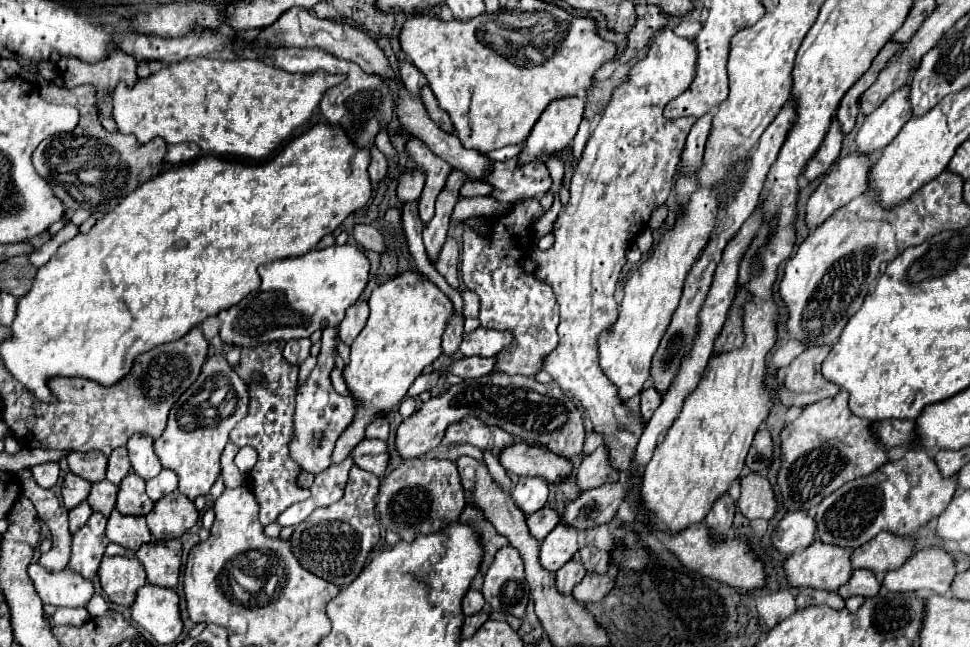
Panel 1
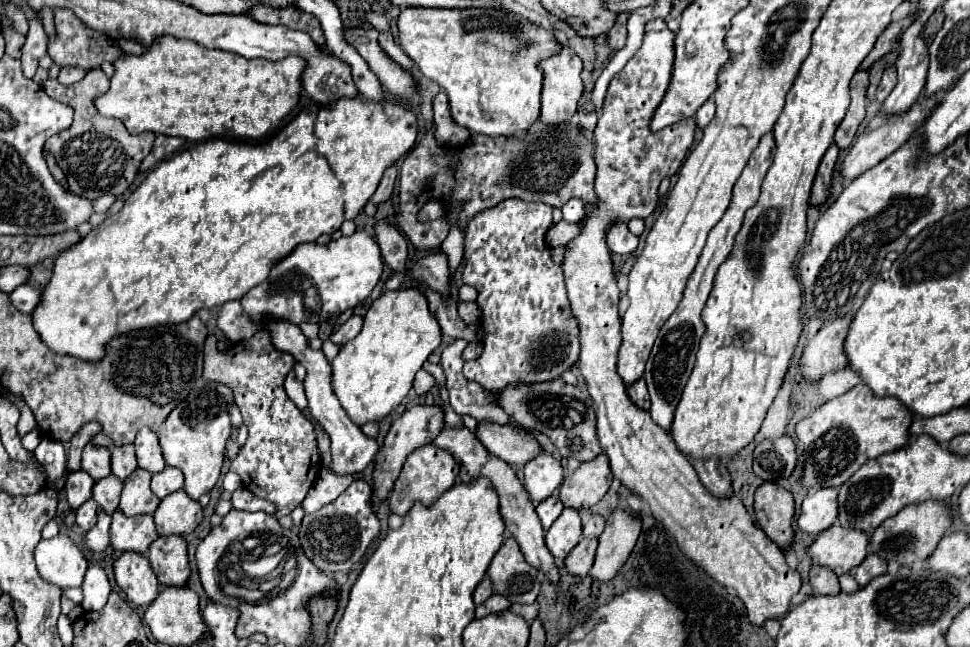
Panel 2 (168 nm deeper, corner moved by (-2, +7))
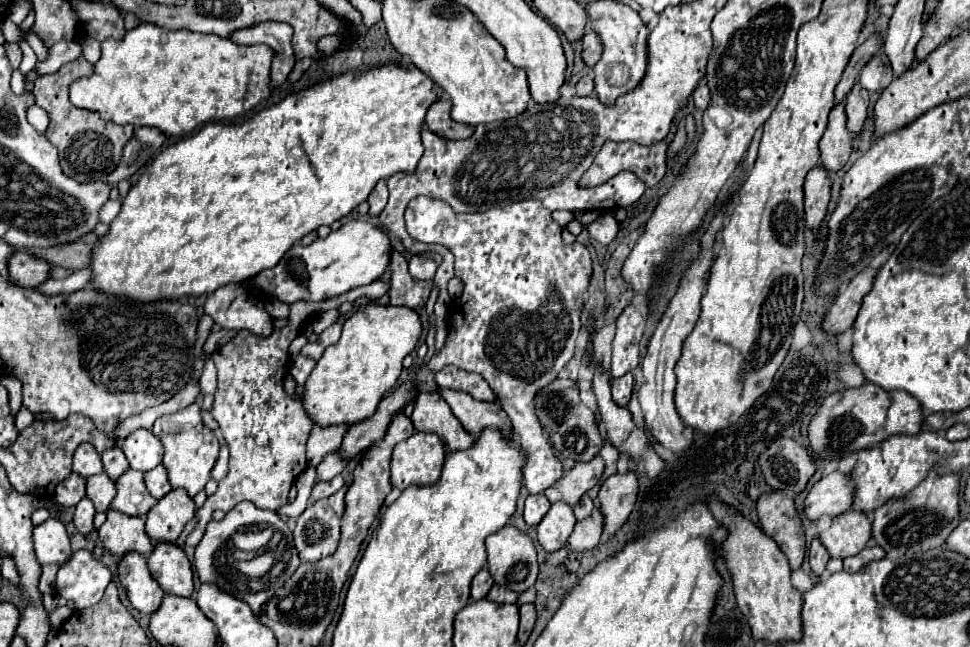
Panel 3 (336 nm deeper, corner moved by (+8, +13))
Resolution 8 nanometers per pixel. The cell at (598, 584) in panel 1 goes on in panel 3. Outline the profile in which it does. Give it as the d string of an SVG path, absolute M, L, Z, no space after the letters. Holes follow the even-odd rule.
M633 471L611 475L599 491L599 511L603 515L603 535L613 535L629 517L637 499L637 477Z

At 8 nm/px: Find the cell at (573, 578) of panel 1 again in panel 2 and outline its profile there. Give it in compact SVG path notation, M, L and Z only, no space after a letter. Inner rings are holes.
M583 537L579 541L579 545L565 559L567 571L571 571L573 575L587 575L593 567L593 561L595 561L597 543L599 543L597 537Z

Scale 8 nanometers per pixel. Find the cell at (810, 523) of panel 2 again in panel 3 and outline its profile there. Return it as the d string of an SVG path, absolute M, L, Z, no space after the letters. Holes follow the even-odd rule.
M833 471L821 477L805 497L805 515L817 521L823 515L835 517L845 513L853 503L853 487L847 483L847 475Z

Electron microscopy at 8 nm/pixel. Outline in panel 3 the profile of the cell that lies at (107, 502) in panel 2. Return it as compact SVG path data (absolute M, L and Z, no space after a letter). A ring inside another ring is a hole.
M107 473L93 475L87 479L87 497L93 501L97 511L107 511L115 497L115 483Z

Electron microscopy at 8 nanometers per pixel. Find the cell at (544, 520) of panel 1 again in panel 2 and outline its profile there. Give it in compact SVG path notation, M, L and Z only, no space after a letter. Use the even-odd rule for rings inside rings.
M551 495L549 499L541 501L541 503L535 507L535 511L537 511L539 519L541 519L543 529L547 531L547 529L553 525L553 521L561 515L561 511L563 511L563 503L561 503L559 495Z

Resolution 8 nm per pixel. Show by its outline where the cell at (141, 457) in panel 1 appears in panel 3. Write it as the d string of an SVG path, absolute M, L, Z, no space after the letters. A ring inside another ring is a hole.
M137 429L125 437L121 443L125 457L129 459L131 469L151 471L163 459L163 445L149 429Z

